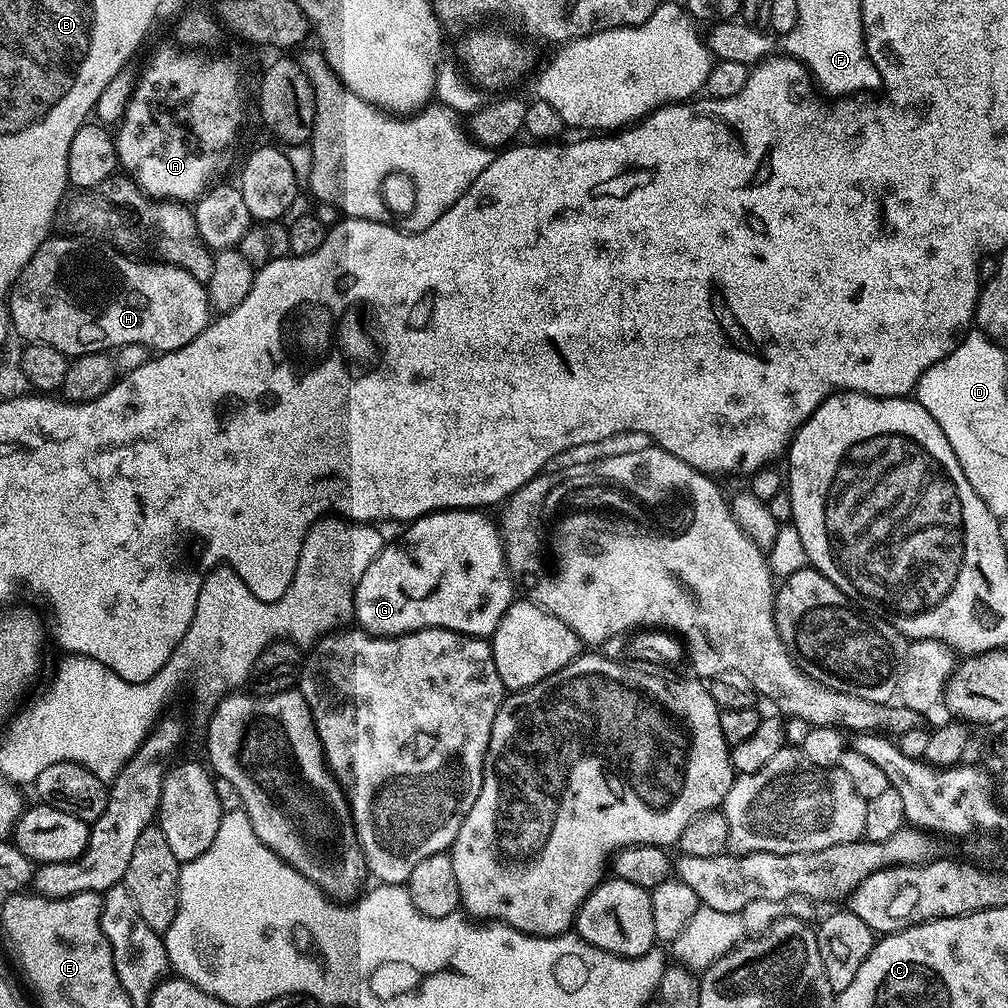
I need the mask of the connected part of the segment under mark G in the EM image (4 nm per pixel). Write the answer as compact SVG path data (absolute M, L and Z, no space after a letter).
M458 508L429 512L411 521L400 540L385 543L374 562L366 566L354 594L354 620L359 627L381 638L402 636L423 628L445 628L467 636L491 637L514 599L501 529L483 511Z

